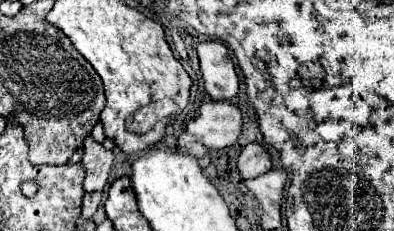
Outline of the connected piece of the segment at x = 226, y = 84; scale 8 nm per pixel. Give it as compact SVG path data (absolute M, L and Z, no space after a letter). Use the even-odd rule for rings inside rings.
M204 41L196 47L204 87L214 101L228 101L238 93L240 81L230 51L220 41Z

